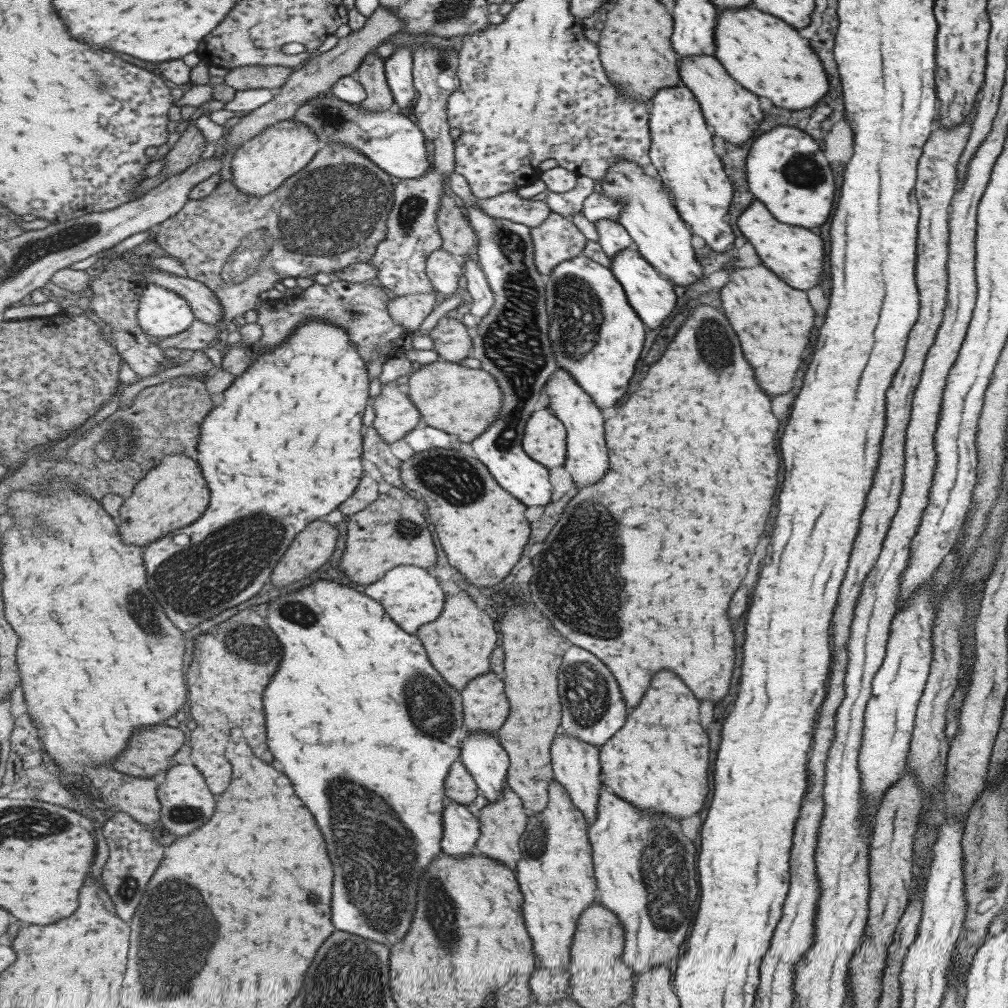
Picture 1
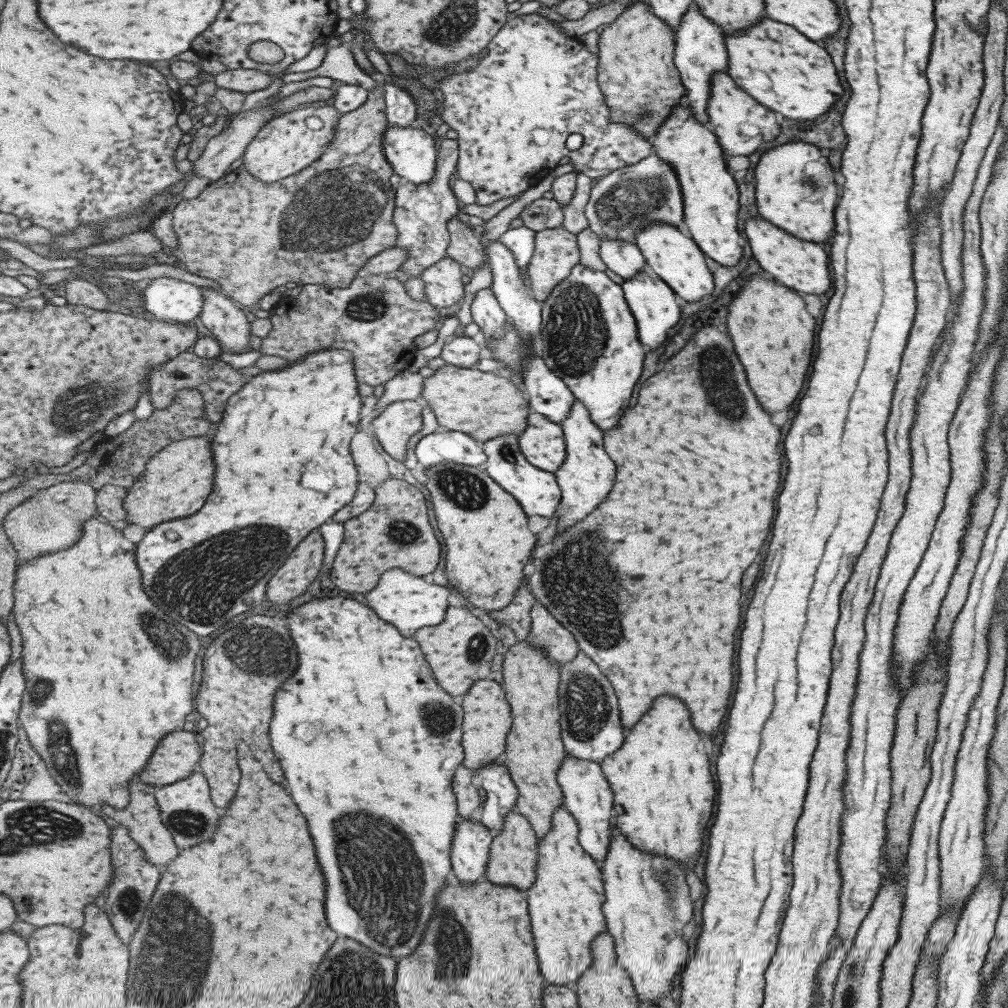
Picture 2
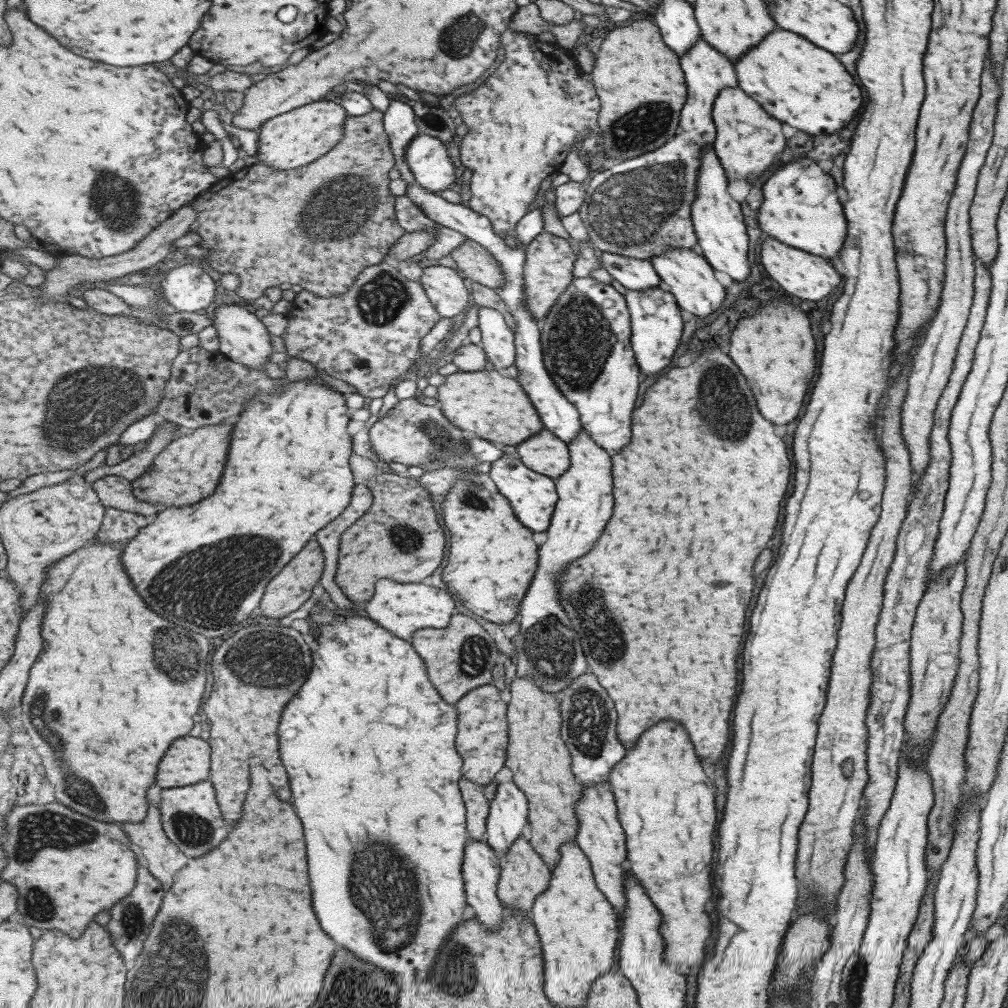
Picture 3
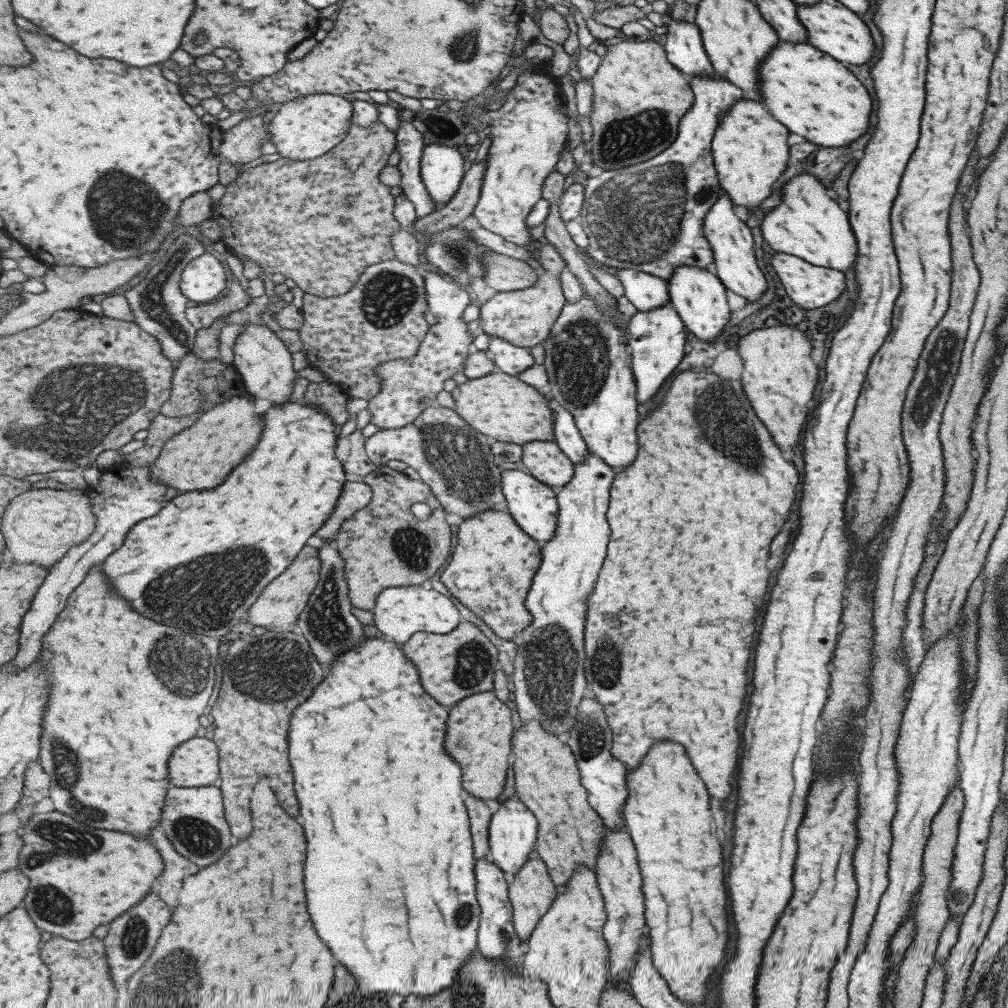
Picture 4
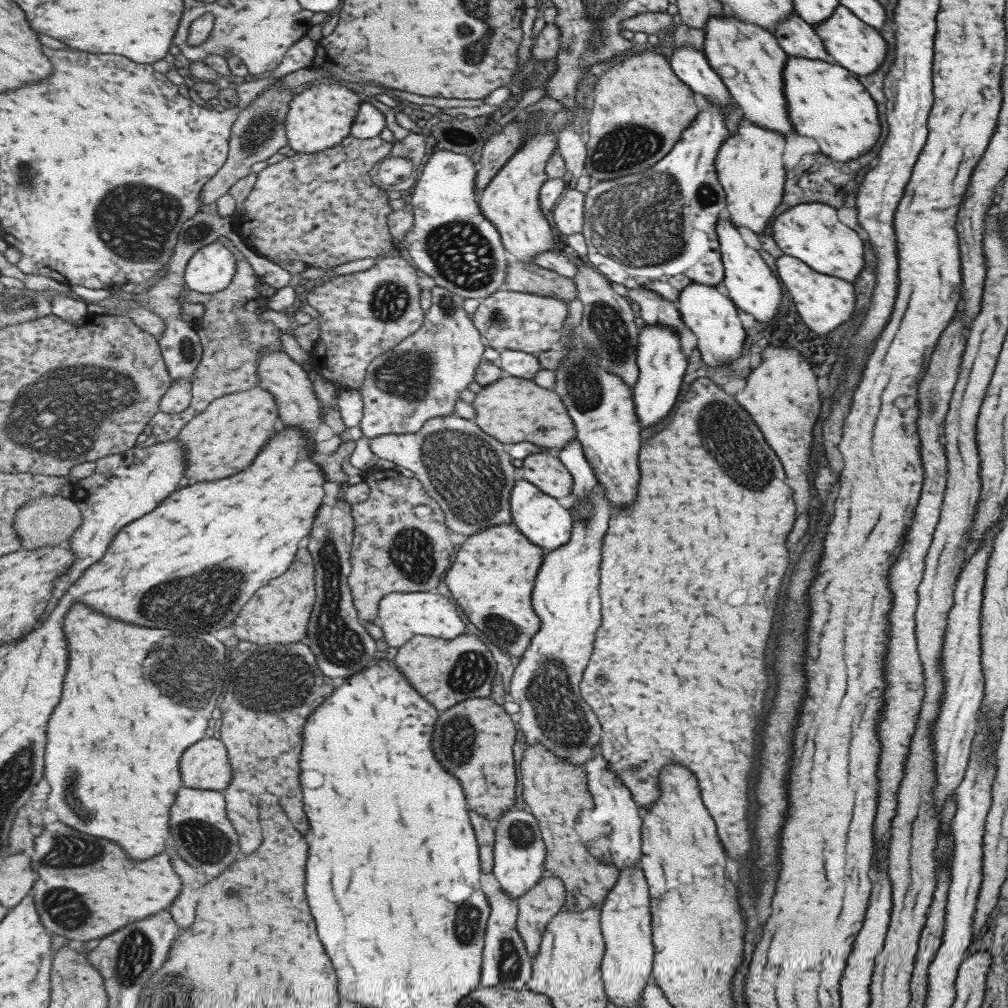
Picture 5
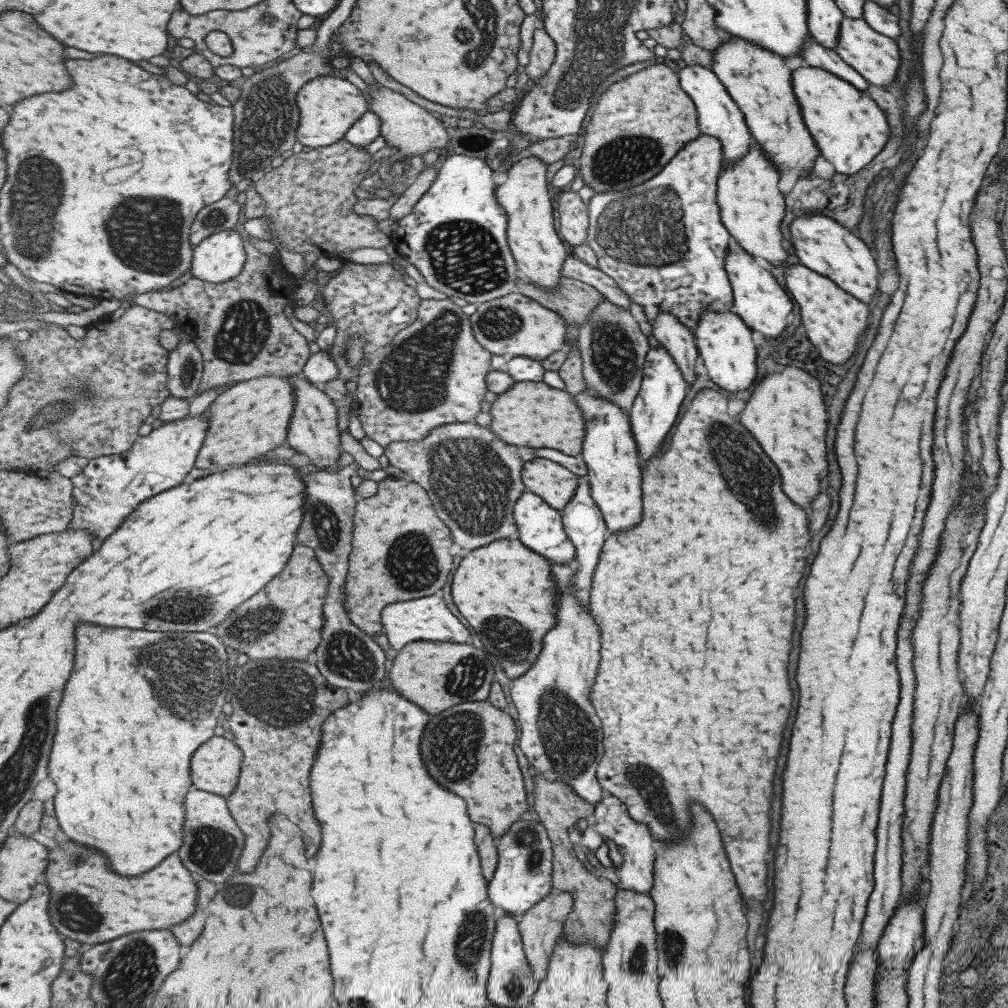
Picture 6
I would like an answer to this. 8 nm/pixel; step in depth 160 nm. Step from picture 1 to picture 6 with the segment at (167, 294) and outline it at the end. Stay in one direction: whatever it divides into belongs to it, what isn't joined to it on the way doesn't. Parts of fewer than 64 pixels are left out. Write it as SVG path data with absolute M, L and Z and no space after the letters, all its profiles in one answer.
M237 230L219 232L194 247L191 273L213 284L227 283L243 272L247 263L246 244Z

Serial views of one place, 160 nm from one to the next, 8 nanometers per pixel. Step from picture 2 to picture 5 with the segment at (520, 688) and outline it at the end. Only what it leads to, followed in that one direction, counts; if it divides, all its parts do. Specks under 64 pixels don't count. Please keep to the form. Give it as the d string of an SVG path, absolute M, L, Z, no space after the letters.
M541 744L525 746L519 764L521 798L539 823L542 841L547 847L546 870L557 877L564 888L564 906L569 912L589 907L601 908L604 896L614 885L618 870L611 861L602 861L586 850L575 833L575 822L583 808L594 808L586 785L586 774L579 765L570 763Z

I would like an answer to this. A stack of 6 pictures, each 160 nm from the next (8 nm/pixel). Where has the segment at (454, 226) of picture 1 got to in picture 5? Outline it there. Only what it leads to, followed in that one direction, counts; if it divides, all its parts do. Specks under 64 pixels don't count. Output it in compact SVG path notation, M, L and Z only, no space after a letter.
M510 259L506 267L505 282L502 290L557 297L566 304L577 297L572 279L545 270L534 263L523 264L523 262Z

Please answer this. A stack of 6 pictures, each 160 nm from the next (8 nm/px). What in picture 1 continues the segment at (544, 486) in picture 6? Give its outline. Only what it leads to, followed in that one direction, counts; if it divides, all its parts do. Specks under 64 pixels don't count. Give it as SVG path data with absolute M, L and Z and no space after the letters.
M537 409L526 420L521 448L546 468L563 466L566 455L566 430L562 422L547 409Z

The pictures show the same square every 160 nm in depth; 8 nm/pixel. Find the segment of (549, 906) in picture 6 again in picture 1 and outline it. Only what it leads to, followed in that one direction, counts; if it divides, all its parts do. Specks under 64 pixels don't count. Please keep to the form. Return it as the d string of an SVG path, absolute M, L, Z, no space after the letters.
M506 784L502 788L501 798L495 804L487 803L478 817L480 820L481 836L477 844L477 851L491 859L501 861L514 872L516 860L519 860L519 835L525 828L528 814L522 805L522 800Z

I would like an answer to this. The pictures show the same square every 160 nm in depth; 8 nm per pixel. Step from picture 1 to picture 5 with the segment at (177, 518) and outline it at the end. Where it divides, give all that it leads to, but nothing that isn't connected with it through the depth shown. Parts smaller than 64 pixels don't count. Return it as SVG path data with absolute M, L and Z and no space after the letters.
M260 386L252 389L235 392L227 396L222 396L214 400L205 412L196 416L191 422L188 422L181 432L176 436L184 452L186 452L187 472L186 478L193 478L195 482L214 482L214 480L223 480L233 474L239 474L239 470L251 466L251 462L257 456L257 448L265 446L272 436L277 432L277 421L281 421L279 407L273 394Z

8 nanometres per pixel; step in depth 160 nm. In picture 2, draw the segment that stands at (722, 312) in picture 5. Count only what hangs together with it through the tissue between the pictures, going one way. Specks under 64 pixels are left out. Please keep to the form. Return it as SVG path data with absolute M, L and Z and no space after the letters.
M659 222L647 224L645 228L641 228L641 232L634 234L634 243L651 272L655 272L679 298L686 302L695 302L711 294L713 279L712 272L709 271L710 264L706 264L704 255L693 239L684 236L677 228Z

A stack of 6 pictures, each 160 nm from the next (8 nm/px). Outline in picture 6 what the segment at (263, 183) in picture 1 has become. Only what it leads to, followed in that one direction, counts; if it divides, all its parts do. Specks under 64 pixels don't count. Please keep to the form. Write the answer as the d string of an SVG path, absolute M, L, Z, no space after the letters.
M330 74L322 75L310 80L299 91L298 105L300 108L300 125L298 128L298 142L305 146L317 149L330 147L346 138L347 131L355 122L362 118L370 105L367 106L365 94L345 77L336 77Z

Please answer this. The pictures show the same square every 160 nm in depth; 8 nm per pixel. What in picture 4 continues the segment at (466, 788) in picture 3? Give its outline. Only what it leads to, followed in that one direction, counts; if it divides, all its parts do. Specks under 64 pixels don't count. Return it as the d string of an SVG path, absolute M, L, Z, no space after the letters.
M467 794L466 806L470 814L470 827L474 837L474 851L478 859L491 857L490 852L490 826L494 815L494 804L479 798L478 796Z

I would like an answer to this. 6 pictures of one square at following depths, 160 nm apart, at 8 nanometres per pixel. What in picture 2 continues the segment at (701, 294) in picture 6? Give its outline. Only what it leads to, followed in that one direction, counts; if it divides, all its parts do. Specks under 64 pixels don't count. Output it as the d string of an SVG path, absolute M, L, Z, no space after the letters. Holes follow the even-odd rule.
M689 7L682 15L674 30L674 53L672 61L678 70L680 83L689 90L683 99L691 109L693 116L706 126L707 115L705 114L710 76L714 72L726 72L727 53L724 47L723 34L719 25L711 22L703 16L697 7ZM650 147L647 158L593 181L584 215L589 230L601 241L621 239L633 243L634 234L653 222L677 228L683 222L683 198L674 170Z

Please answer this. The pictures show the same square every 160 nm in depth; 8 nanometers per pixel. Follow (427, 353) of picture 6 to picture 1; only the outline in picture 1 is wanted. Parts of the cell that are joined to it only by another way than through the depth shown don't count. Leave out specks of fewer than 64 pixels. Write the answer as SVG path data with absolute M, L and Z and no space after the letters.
M441 247L428 260L427 272L437 293L455 295L459 290L459 280L464 275L462 261Z

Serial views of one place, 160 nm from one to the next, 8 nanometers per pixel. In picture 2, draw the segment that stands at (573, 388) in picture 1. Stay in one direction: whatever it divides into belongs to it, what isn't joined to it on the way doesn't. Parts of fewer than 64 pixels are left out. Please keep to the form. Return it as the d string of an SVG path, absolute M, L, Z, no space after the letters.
M573 399L567 416L560 422L564 438L565 456L555 476L558 479L560 503L567 505L569 513L557 516L557 532L554 538L573 523L586 517L603 500L603 496L611 490L615 466L607 458L602 443L603 431L590 419L587 409L577 399Z

